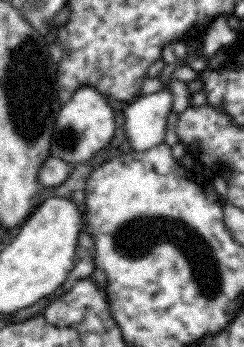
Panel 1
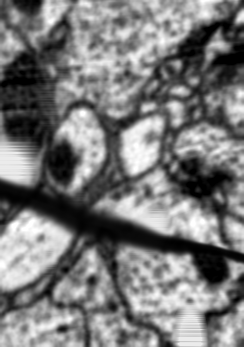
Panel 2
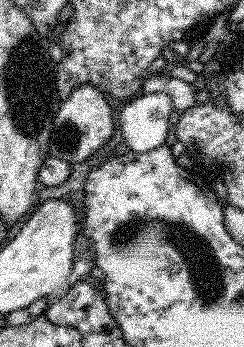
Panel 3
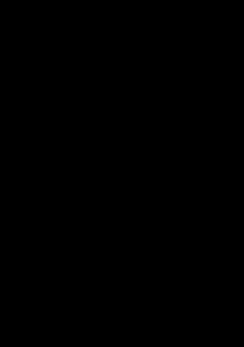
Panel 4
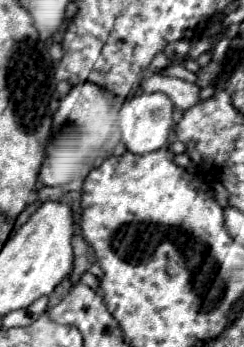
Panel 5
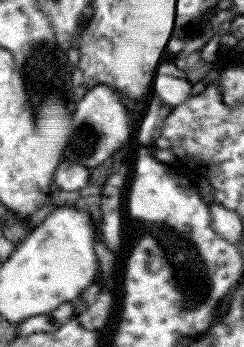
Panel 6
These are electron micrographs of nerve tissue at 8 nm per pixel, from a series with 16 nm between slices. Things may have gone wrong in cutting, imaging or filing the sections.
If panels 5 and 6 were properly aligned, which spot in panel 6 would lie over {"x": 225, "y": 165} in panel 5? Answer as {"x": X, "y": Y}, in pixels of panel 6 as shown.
{"x": 211, "y": 162}

